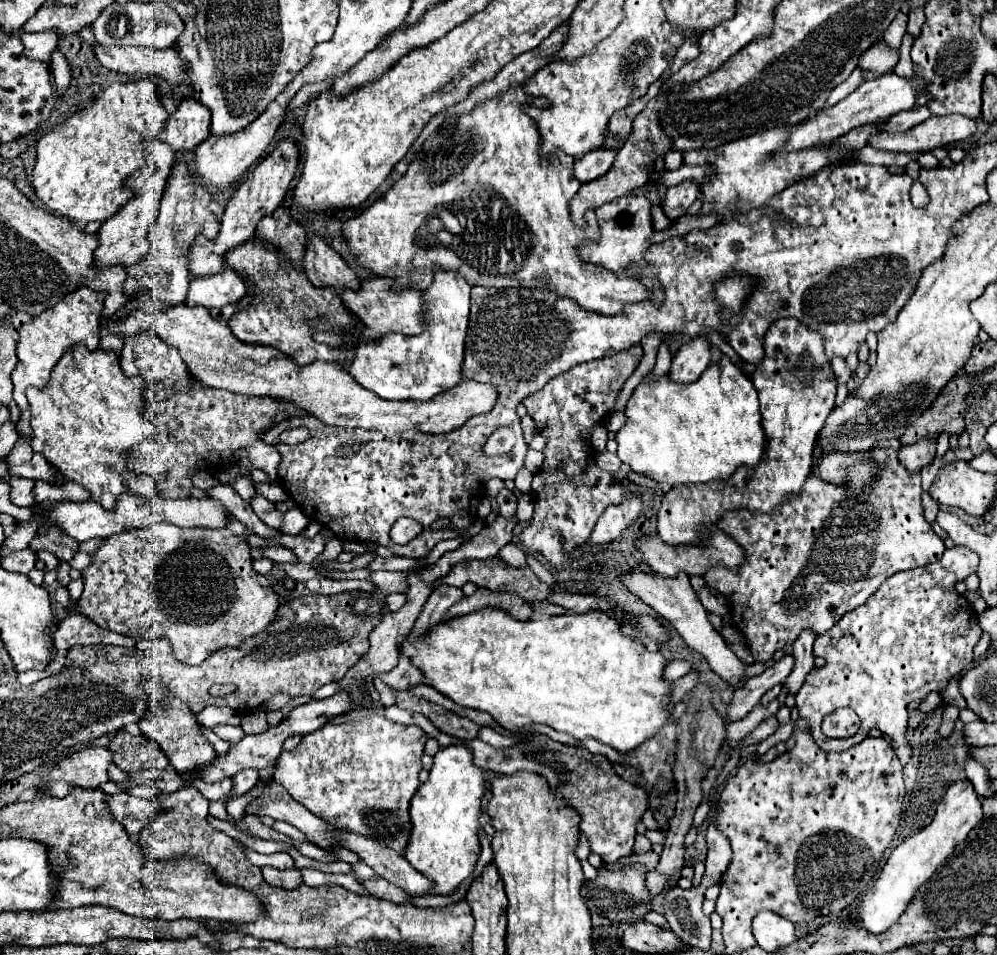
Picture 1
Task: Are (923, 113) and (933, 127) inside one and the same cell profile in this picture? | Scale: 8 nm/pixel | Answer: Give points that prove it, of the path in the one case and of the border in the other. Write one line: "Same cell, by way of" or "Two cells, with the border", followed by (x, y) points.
Two cells, with the border (882, 132), (904, 133), (915, 127), (915, 125), (923, 123), (932, 115)

